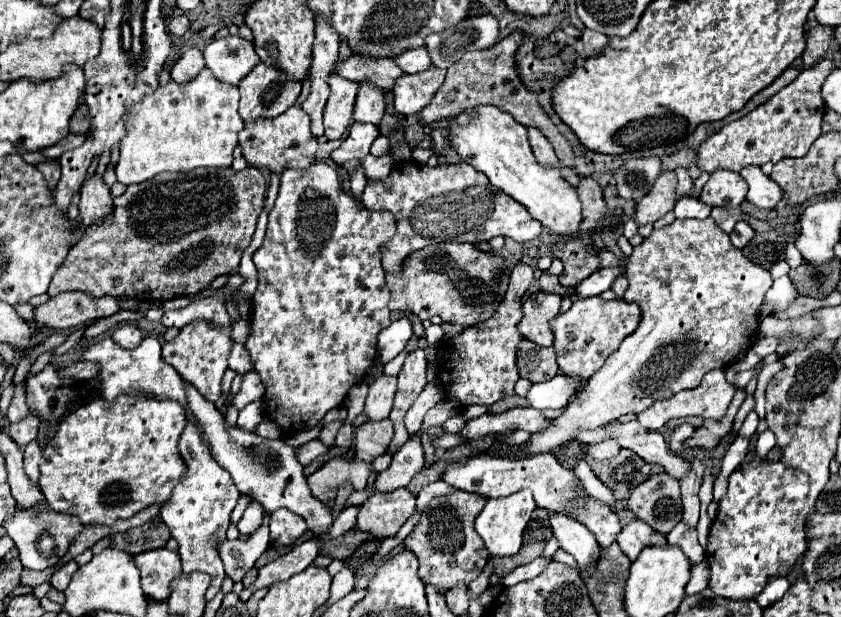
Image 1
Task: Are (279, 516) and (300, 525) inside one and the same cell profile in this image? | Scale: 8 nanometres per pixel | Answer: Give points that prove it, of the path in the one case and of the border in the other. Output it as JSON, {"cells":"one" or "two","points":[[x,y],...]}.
{"cells":"one","points":[[289,518]]}

